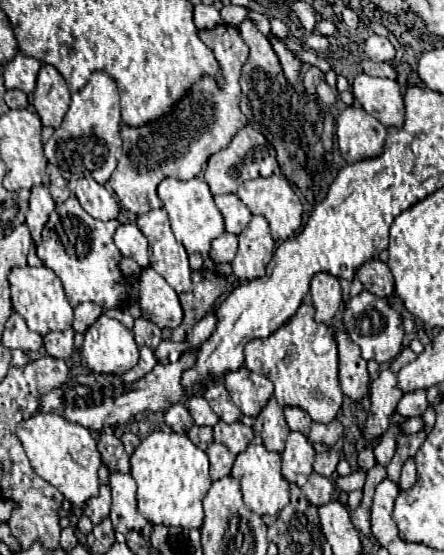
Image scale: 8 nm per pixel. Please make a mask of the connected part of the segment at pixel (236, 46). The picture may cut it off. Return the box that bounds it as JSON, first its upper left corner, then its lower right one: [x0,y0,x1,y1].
[109,25,249,215]

